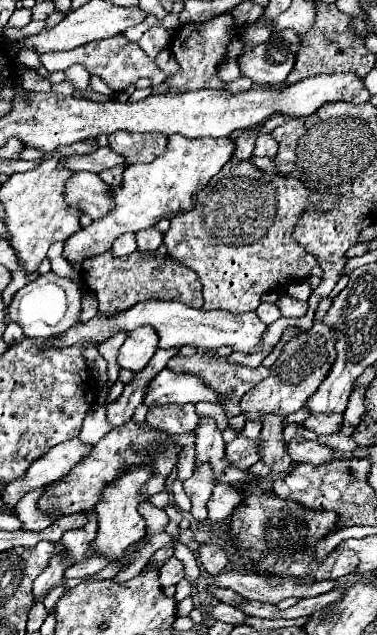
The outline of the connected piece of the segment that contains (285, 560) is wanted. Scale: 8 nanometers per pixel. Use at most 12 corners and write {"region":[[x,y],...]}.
{"region":[[213,420],[197,428],[195,468],[245,494],[229,538],[257,574],[337,580],[357,554],[315,558],[339,516],[283,500],[225,460]]}

